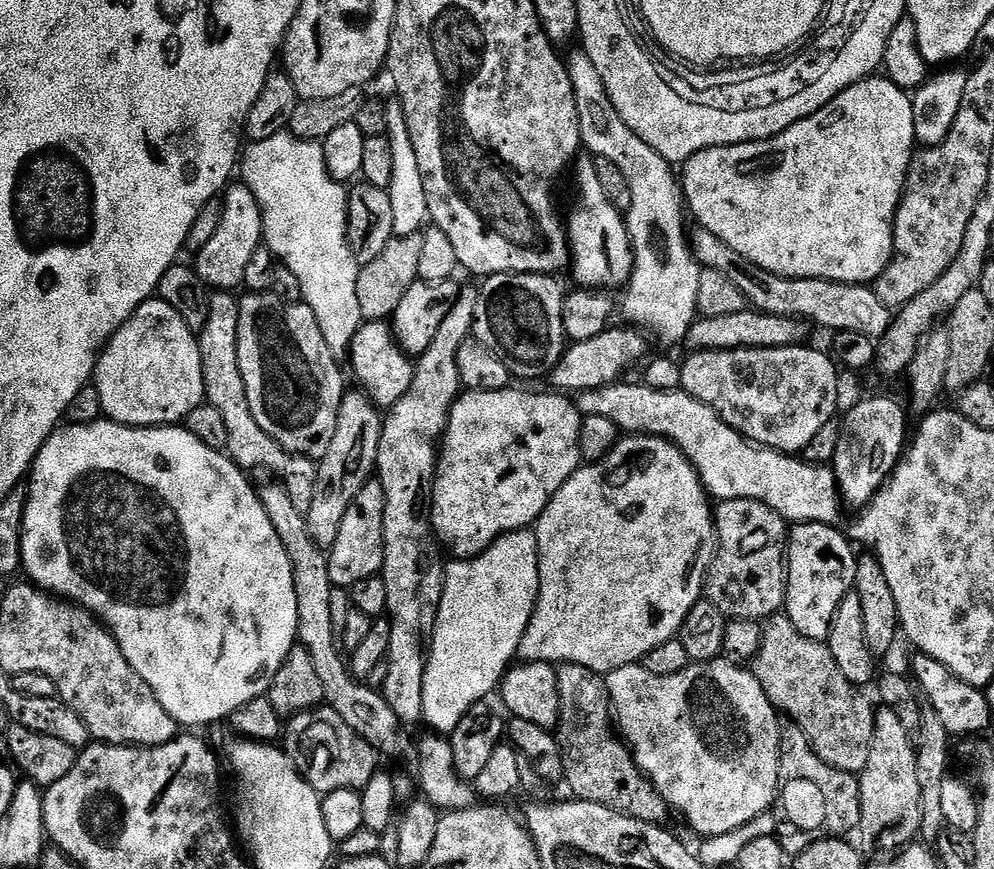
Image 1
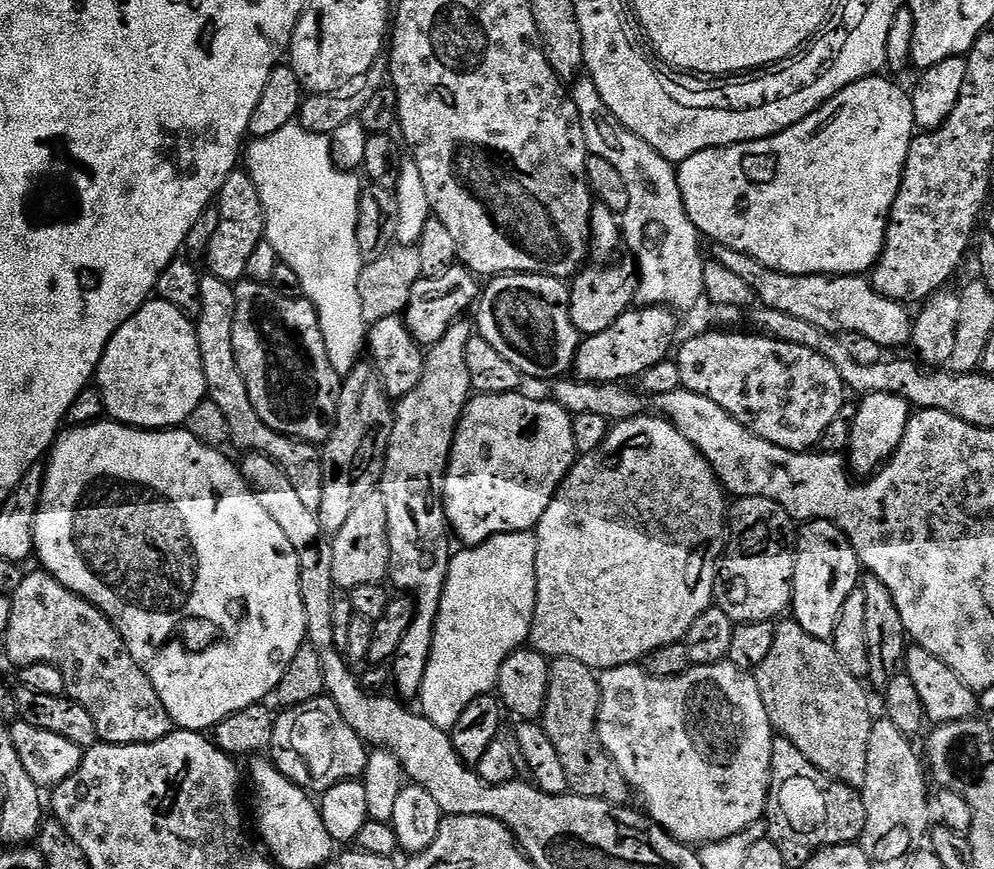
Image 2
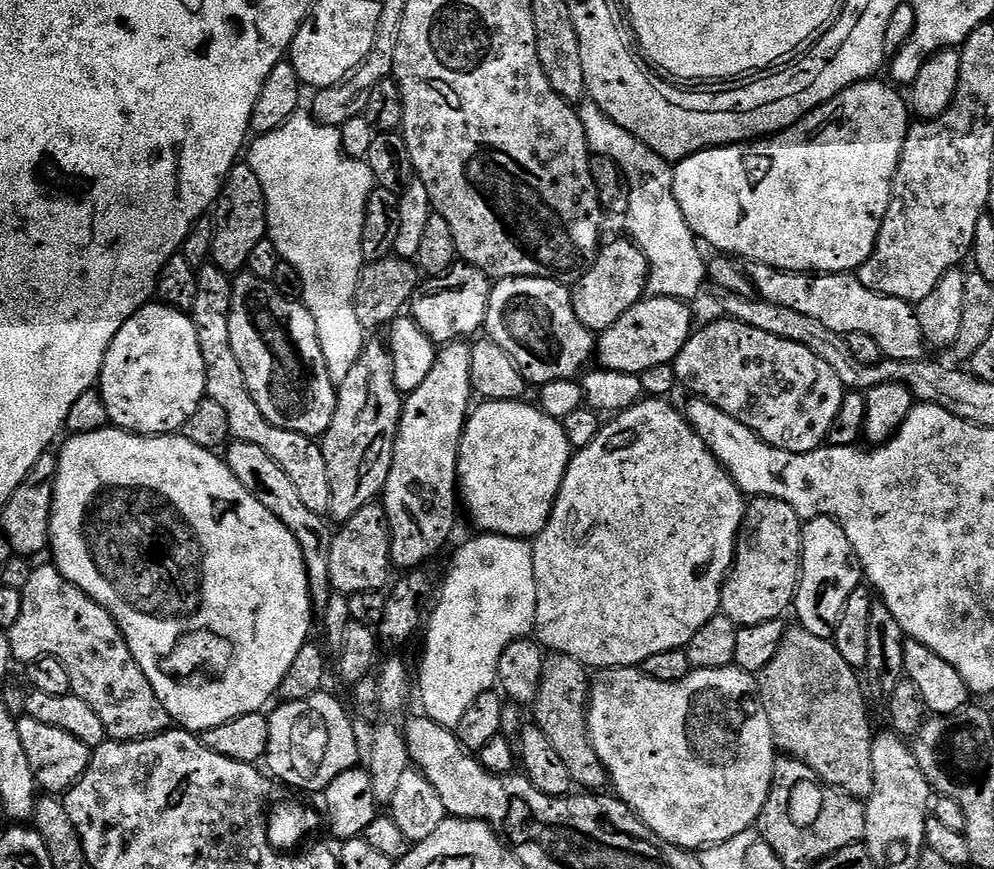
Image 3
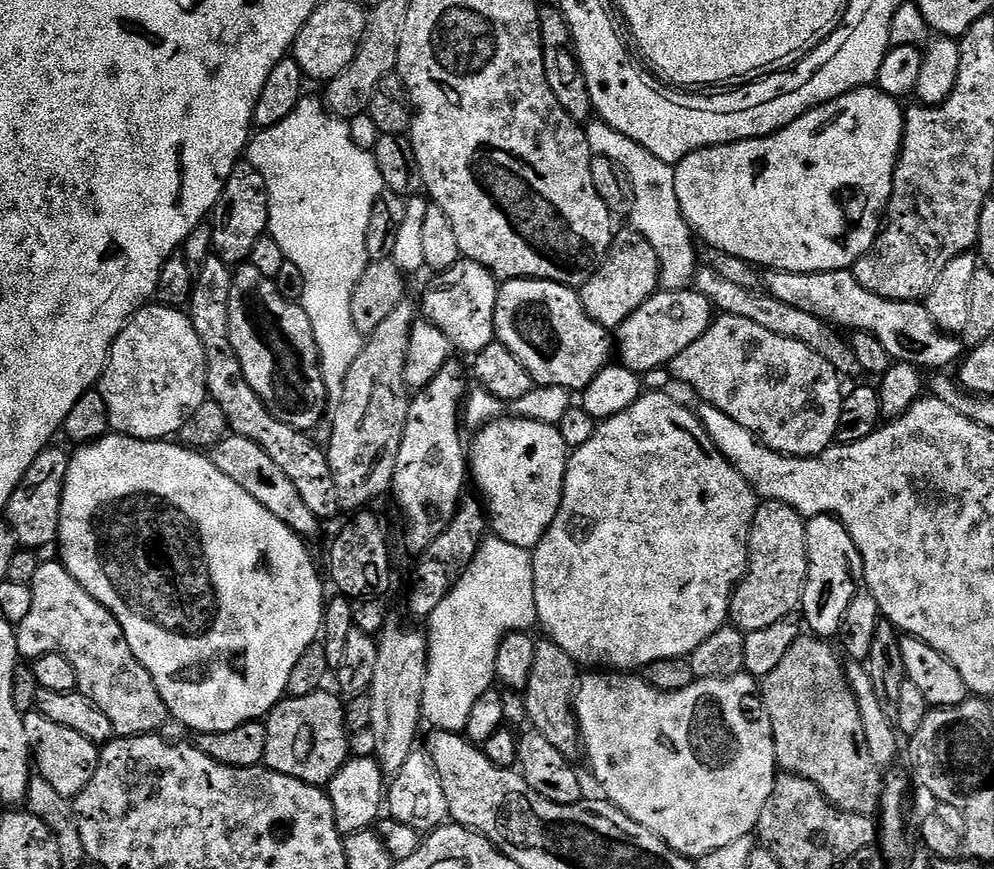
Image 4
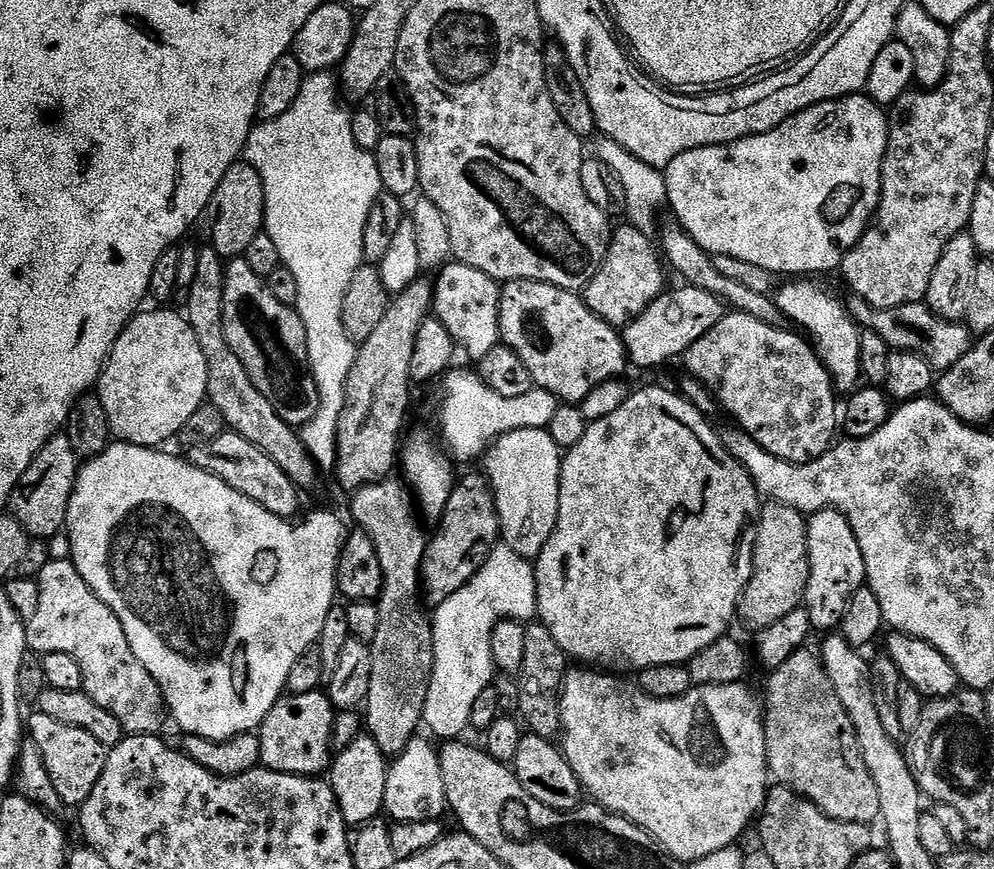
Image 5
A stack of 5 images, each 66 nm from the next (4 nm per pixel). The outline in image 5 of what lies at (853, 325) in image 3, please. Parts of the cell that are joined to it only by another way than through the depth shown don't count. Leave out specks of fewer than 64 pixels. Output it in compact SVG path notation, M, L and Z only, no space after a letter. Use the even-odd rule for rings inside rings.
M853 299L850 304L852 319L861 329L869 328L898 352L919 352L932 363L937 373L943 374L966 357L974 343L974 333L967 323L947 320L928 307L927 303L903 304L893 308L871 308L865 300Z

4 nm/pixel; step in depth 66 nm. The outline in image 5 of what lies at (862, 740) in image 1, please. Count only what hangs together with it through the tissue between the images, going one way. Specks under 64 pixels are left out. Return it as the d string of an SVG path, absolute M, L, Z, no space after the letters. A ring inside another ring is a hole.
M801 650L795 652L791 658L784 663L783 666L771 669L768 680L768 693L763 693L762 703L766 709L764 714L764 729L766 730L766 754L768 755L768 770L773 781L776 780L780 784L785 784L788 788L793 788L800 796L805 796L809 805L815 806L829 816L831 820L841 820L847 824L866 824L871 825L872 820L879 821L880 814L880 799L878 798L878 786L874 786L874 778L870 774L870 770L866 770L866 762L860 753L858 746L858 738L854 726L850 722L850 714L846 714L846 710L842 706L842 702L838 698L838 694L834 690L834 686L830 682L830 678L824 669L824 662L820 659L815 651Z

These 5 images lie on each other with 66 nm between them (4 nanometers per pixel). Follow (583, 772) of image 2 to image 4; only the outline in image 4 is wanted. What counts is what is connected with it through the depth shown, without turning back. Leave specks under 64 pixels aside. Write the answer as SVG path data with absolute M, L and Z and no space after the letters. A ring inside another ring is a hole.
M547 638L541 639L534 650L534 670L530 674L530 682L523 693L523 698L526 702L526 710L530 713L531 727L535 731L541 732L556 749L562 750L564 757L570 761L575 761L577 759L576 755L579 757L582 752L580 730L574 711L574 693L577 683L578 668L570 658L570 654L566 654L566 650L562 650L562 646L553 644L551 640Z

